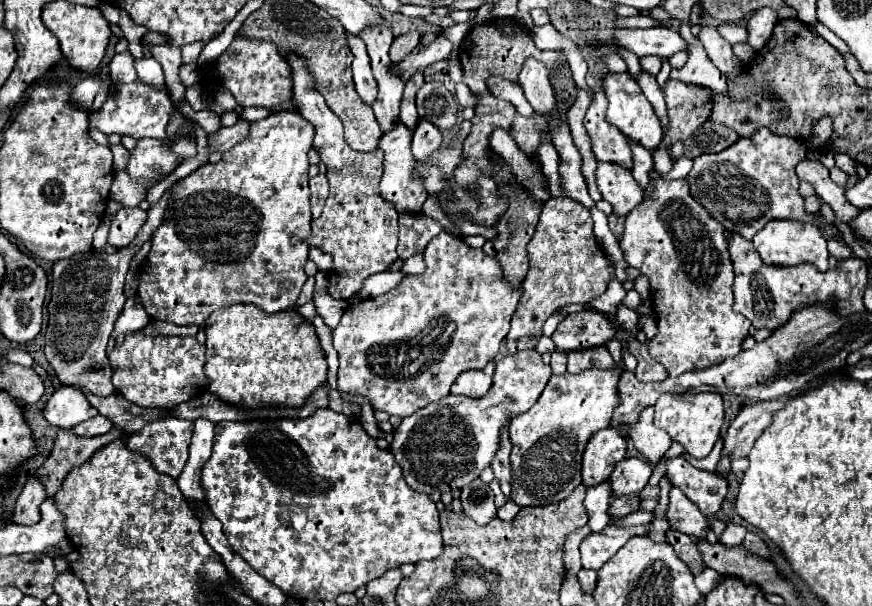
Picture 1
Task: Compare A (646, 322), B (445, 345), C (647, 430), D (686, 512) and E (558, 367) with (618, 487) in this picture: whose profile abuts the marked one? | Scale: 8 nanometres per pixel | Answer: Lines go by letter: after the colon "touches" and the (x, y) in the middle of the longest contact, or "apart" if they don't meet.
A: apart
B: apart
C: touches (646, 460)
D: apart
E: apart

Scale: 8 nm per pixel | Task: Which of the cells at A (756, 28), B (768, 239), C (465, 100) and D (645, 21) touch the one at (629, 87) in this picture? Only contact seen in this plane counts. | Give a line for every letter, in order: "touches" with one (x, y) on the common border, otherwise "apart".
A: apart
B: apart
C: apart
D: apart

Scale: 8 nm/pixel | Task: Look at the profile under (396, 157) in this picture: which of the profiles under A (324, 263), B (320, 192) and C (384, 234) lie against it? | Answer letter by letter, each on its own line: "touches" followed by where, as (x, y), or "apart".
A: apart
B: apart
C: touches (379, 181)

